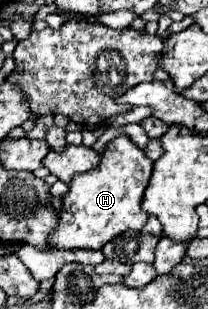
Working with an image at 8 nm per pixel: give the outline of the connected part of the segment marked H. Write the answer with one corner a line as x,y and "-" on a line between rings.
128,135
112,139
102,151
98,169
80,173
72,179
68,195
62,199
60,225
50,237
54,249
102,249
112,237
124,231
140,231
148,219
140,213
140,201
150,181
154,161

